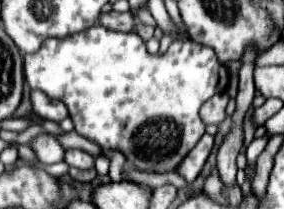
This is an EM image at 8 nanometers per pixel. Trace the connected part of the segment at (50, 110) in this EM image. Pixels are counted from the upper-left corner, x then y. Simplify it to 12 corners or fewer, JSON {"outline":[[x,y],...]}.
{"outline":[[31,91],[33,111],[59,123],[67,107],[41,91]]}

